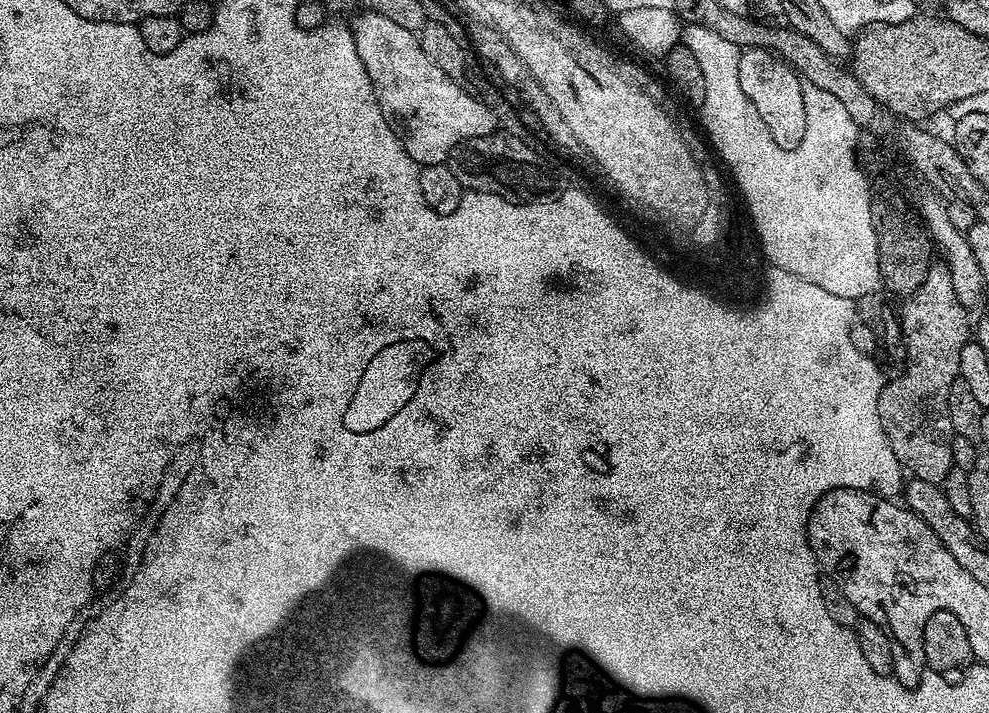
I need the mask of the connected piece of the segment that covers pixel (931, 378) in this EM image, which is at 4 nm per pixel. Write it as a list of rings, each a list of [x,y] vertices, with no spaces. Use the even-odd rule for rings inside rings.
[[[936,262],[929,267],[926,278],[914,294],[903,301],[904,309],[899,309],[900,330],[902,333],[902,356],[908,361],[904,364],[904,373],[889,379],[878,398],[878,418],[882,422],[882,430],[886,430],[886,438],[898,458],[901,469],[912,471],[911,475],[918,480],[931,484],[943,485],[948,477],[952,463],[952,423],[948,417],[948,399],[950,386],[960,375],[960,359],[962,346],[970,343],[970,326],[964,305],[958,302],[958,294],[954,294],[954,282],[943,262]]]

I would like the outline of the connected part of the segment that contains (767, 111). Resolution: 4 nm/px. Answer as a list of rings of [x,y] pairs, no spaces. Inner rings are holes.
[[[765,48],[743,49],[736,69],[742,94],[750,98],[754,110],[758,110],[758,118],[766,122],[770,138],[774,138],[778,146],[786,149],[798,147],[809,124],[809,110],[802,98],[804,84],[796,75],[795,69],[784,63],[779,56],[767,52]]]

